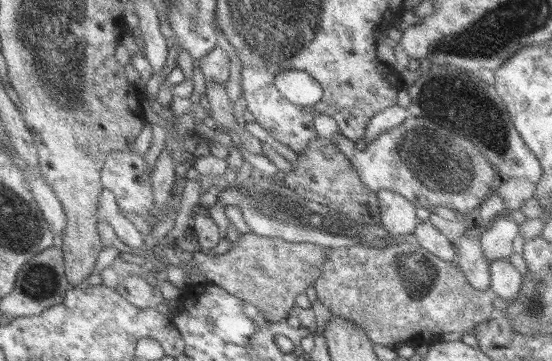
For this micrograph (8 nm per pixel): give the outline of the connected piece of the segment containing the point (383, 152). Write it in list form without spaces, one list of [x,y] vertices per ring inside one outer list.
[[[410,114],[398,124],[386,132],[380,132],[378,137],[372,139],[363,150],[354,147],[353,141],[344,136],[334,136],[333,144],[352,163],[352,168],[360,179],[360,183],[366,189],[376,194],[378,190],[389,190],[394,194],[406,198],[415,208],[430,210],[432,206],[444,206],[453,212],[460,212],[465,216],[476,208],[485,198],[489,198],[497,180],[495,170],[480,151],[468,142],[468,139],[453,134],[440,126],[432,124],[423,118],[416,118]]]

